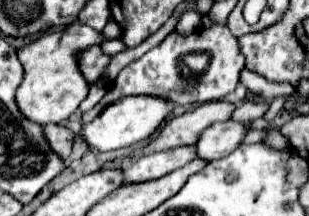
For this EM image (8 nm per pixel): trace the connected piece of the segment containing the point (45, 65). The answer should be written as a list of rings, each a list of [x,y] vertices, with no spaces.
[[[72,24],[60,32],[52,32],[42,36],[40,40],[32,42],[30,46],[18,50],[18,58],[24,66],[24,82],[20,84],[16,92],[16,102],[22,114],[38,124],[48,124],[48,122],[62,122],[68,120],[80,102],[88,96],[88,86],[78,72],[78,64],[74,64],[74,56],[82,52],[82,48],[90,48],[90,44],[102,44],[106,38],[102,32],[86,26],[86,24]]]

